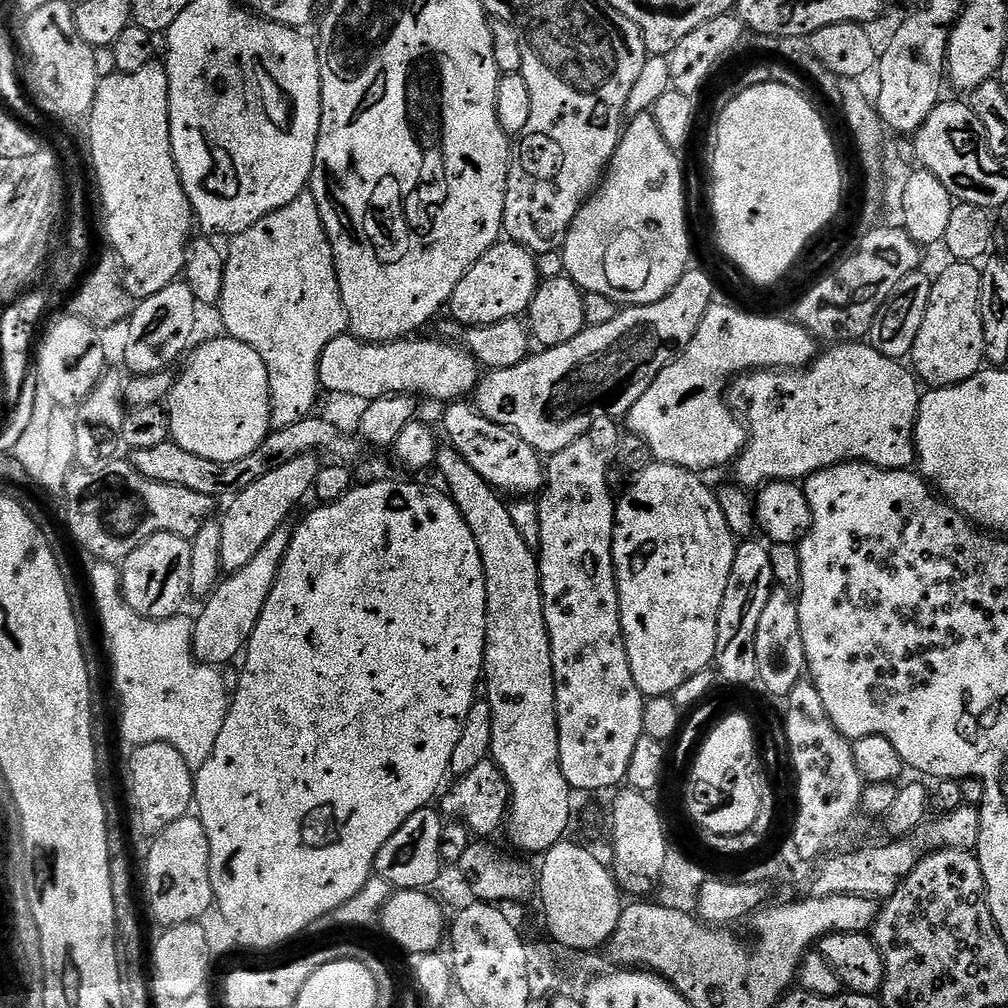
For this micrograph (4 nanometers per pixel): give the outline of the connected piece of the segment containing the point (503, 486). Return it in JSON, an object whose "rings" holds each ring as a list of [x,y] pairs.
{"rings":[[[452,402],[445,408],[448,408],[444,412],[447,443],[462,454],[462,458],[466,458],[488,484],[512,498],[532,498],[543,489],[545,461],[541,453],[531,448],[517,432],[490,422],[490,418],[483,416],[471,403]]]}

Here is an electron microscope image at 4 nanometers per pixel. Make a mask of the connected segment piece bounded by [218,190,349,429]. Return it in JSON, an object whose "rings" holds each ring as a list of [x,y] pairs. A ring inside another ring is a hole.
{"rings":[[[306,190],[294,202],[290,202],[288,206],[284,206],[281,210],[276,210],[272,214],[267,215],[266,218],[260,219],[250,230],[233,237],[229,244],[229,248],[226,248],[224,263],[225,278],[222,281],[221,298],[218,303],[222,320],[225,322],[225,333],[234,337],[238,342],[246,342],[246,346],[254,349],[258,354],[258,358],[262,358],[262,362],[266,362],[266,374],[268,375],[270,390],[272,391],[272,407],[276,409],[272,414],[273,429],[294,426],[294,422],[302,422],[304,420],[305,413],[311,409],[308,407],[316,400],[316,392],[319,393],[321,391],[320,359],[322,358],[322,350],[326,350],[326,346],[330,346],[330,342],[334,342],[334,338],[343,336],[349,331],[346,306],[342,302],[342,294],[338,286],[338,274],[336,273],[336,263],[333,258],[333,248],[330,246],[329,236],[326,234],[325,226],[322,222],[321,212],[318,210],[311,191]]]}

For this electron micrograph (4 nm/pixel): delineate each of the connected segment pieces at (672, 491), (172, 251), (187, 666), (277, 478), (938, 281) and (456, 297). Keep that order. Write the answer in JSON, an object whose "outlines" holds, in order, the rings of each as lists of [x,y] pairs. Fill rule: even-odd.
{"outlines":[[[[653,462],[645,472],[639,473],[636,480],[628,488],[628,493],[619,497],[616,505],[616,529],[612,539],[612,561],[616,567],[616,585],[618,586],[618,602],[620,603],[620,621],[622,634],[626,642],[626,654],[630,658],[630,674],[634,674],[634,682],[638,690],[646,698],[650,696],[671,696],[686,678],[694,678],[694,674],[709,671],[716,658],[718,642],[718,614],[722,610],[722,598],[726,598],[726,582],[730,582],[730,566],[734,566],[737,537],[732,535],[732,527],[726,522],[726,514],[722,514],[722,506],[718,506],[715,491],[700,481],[701,477],[689,468],[679,468],[673,464]]],[[[153,62],[142,66],[138,74],[126,74],[116,72],[115,75],[101,79],[96,86],[96,97],[92,103],[92,111],[89,115],[92,148],[90,167],[96,171],[96,184],[100,187],[100,200],[104,203],[104,228],[108,231],[108,244],[110,248],[118,252],[122,260],[124,270],[124,285],[128,293],[132,295],[133,301],[139,302],[158,294],[158,290],[166,290],[166,286],[177,283],[184,271],[184,263],[188,257],[188,246],[193,239],[192,224],[194,228],[194,213],[192,203],[188,201],[186,190],[180,181],[180,171],[176,169],[174,154],[170,146],[170,118],[168,117],[168,70],[163,63]]],[[[96,562],[92,568],[92,600],[108,639],[108,652],[112,655],[112,672],[116,675],[116,692],[120,695],[120,736],[126,742],[153,744],[162,742],[174,746],[192,769],[204,765],[214,754],[214,742],[222,734],[230,703],[230,688],[219,667],[197,660],[192,652],[193,617],[187,614],[171,616],[165,620],[151,620],[138,614],[126,602],[120,585],[120,568],[112,562]]],[[[309,454],[302,458],[294,458],[294,462],[286,462],[286,466],[278,466],[278,470],[270,470],[258,482],[246,486],[238,495],[227,501],[228,509],[220,520],[222,526],[222,569],[231,574],[242,570],[267,540],[274,535],[274,530],[285,527],[289,523],[288,515],[296,508],[296,503],[304,495],[313,491],[316,479],[322,467],[321,457]]],[[[959,262],[949,265],[940,277],[937,275],[933,279],[930,306],[926,306],[926,318],[922,318],[910,357],[915,375],[925,385],[928,383],[929,389],[953,388],[976,375],[986,364],[980,309],[980,268],[976,264]]],[[[498,242],[458,282],[450,301],[451,319],[457,324],[477,328],[525,315],[538,290],[542,273],[536,269],[537,257],[521,244]]]]}

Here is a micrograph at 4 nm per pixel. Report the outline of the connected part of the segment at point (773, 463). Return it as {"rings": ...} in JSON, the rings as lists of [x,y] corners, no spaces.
{"rings":[[[840,342],[829,348],[832,349],[829,352],[821,351],[816,359],[803,370],[753,370],[743,373],[731,381],[726,393],[727,403],[733,413],[742,417],[743,423],[748,430],[748,444],[741,452],[739,460],[735,461],[734,464],[734,469],[736,468],[735,483],[748,490],[756,490],[765,484],[772,483],[773,480],[803,482],[815,472],[832,468],[836,464],[859,462],[861,464],[873,464],[875,468],[908,470],[917,463],[916,416],[920,412],[920,397],[922,395],[922,388],[917,377],[907,367],[904,369],[905,365],[901,361],[886,358],[886,354],[874,350],[871,343],[868,342]]]}

